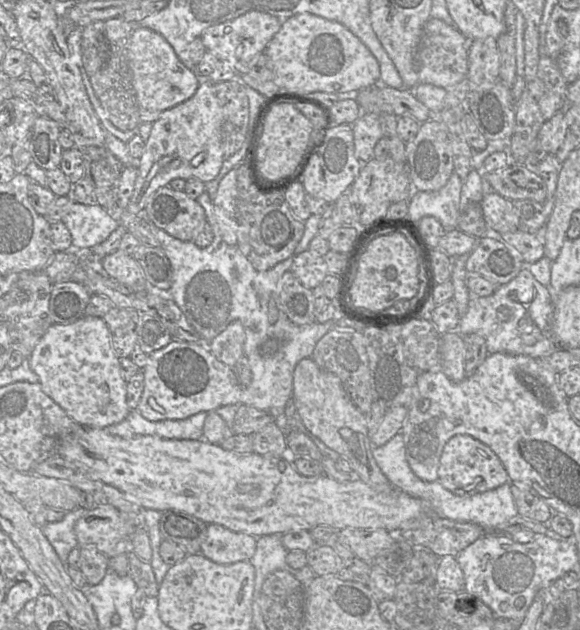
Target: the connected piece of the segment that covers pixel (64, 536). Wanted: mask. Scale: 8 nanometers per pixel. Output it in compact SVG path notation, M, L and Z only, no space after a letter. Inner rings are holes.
M78 507L71 512L67 512L61 521L46 523L42 527L43 534L53 546L64 567L68 565L67 559L71 550L79 546L74 532L75 524L87 511Z

